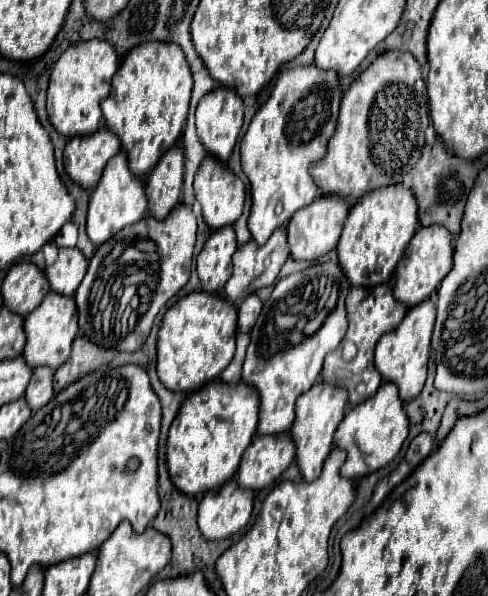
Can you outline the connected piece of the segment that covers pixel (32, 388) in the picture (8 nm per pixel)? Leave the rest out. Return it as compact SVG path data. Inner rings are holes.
M47 367L33 369L31 381L25 391L25 399L33 411L39 411L53 399L53 371Z

